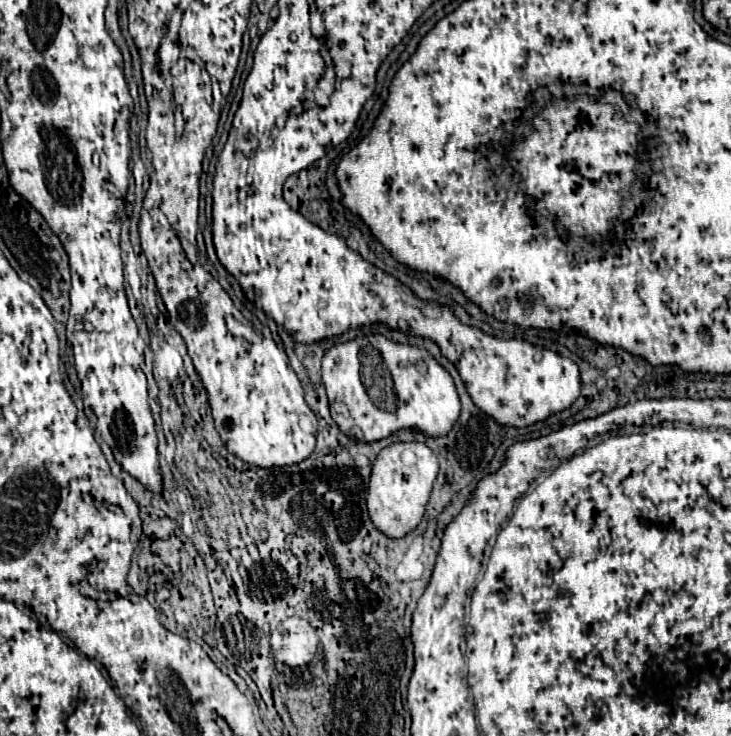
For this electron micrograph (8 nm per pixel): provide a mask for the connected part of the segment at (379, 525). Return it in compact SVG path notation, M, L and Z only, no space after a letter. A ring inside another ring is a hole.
M395 443L383 449L373 463L371 483L367 489L367 511L375 529L379 529L389 539L399 539L415 531L425 515L437 473L437 457L425 443Z

